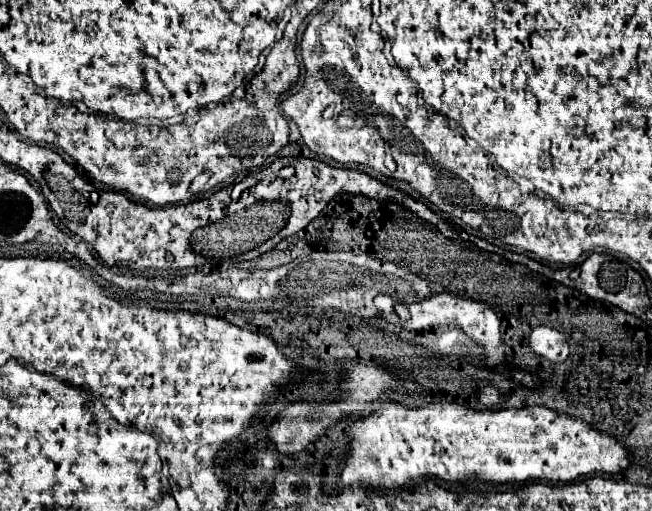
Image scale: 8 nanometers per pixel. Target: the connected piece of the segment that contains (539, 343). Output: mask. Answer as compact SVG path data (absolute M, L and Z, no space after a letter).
M540 325L533 328L529 345L532 345L532 349L536 349L536 353L545 355L545 358L552 363L562 363L570 355L566 335L548 326Z

